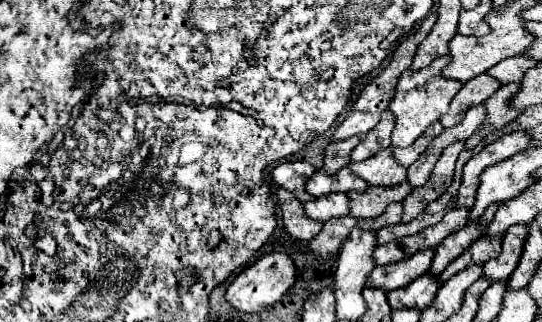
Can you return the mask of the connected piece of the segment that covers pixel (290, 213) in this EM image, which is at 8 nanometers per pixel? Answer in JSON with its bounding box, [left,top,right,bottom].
[276,189,322,239]

